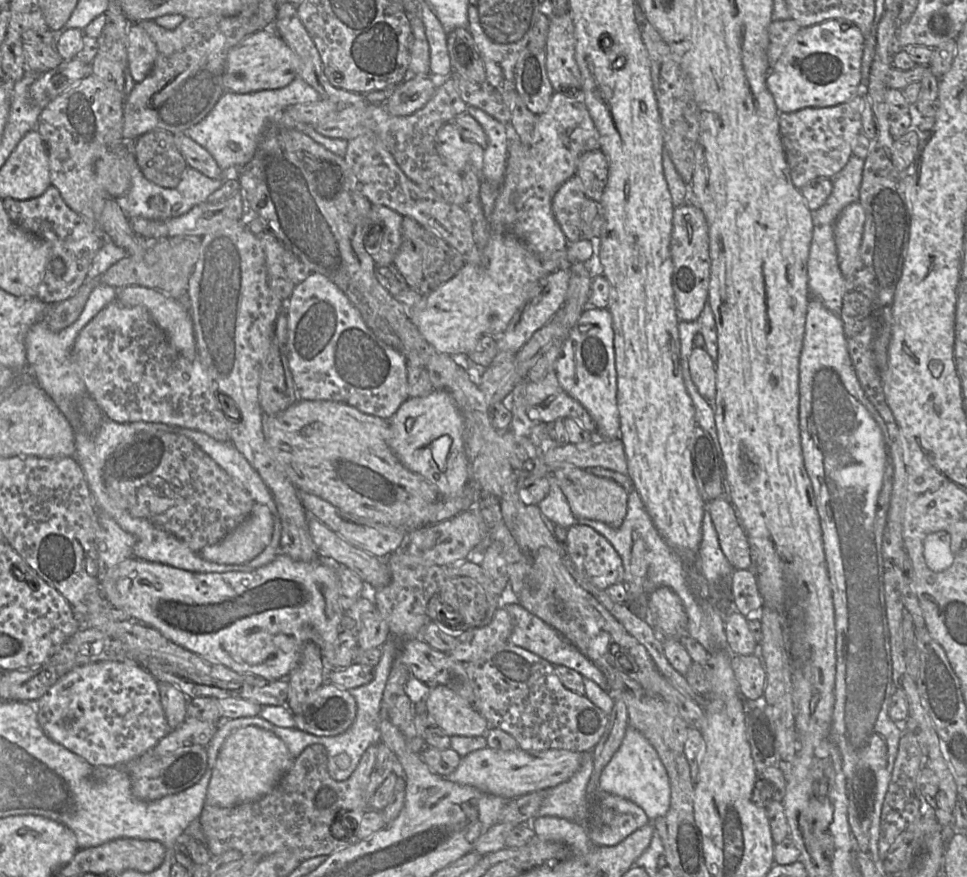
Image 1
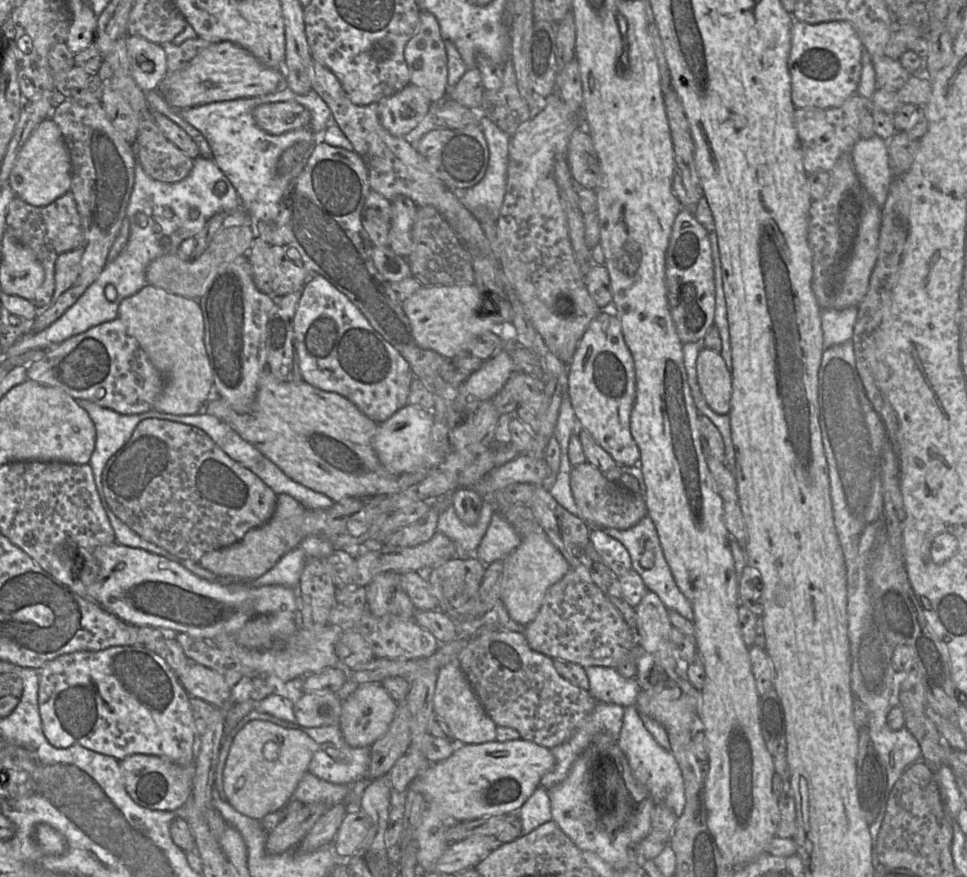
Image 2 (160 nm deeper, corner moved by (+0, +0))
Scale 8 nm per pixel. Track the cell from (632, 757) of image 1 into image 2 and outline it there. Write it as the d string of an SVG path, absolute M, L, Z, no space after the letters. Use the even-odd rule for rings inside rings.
M636 705L624 707L623 725L617 744L625 754L637 781L648 791L656 804L664 803L679 817L685 807L685 790L681 769L670 751L666 751L644 726Z

